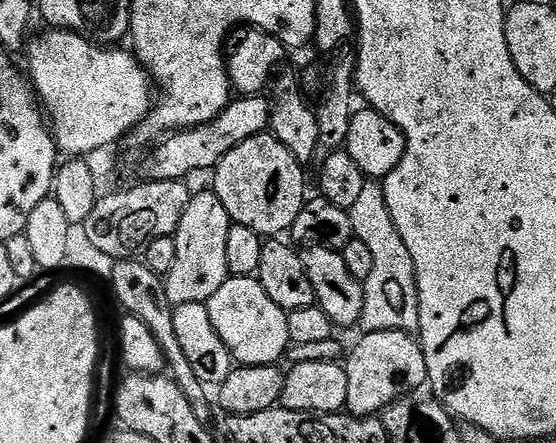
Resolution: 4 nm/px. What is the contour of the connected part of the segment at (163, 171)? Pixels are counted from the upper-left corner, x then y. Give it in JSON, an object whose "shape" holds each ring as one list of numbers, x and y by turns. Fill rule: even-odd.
{"shape":[[264,94,243,95,234,98,211,121,207,121,198,127,189,127,186,131,175,131,166,134,160,140,161,143,154,151,135,160,134,163,127,163,121,169,121,175,125,181,140,181,143,183,154,183,155,181,178,181,188,180,192,171,205,171,216,168,220,159,235,145,243,145,256,135,264,135,269,131,269,117,271,114,271,103],[209,167,209,168,208,168]]}

